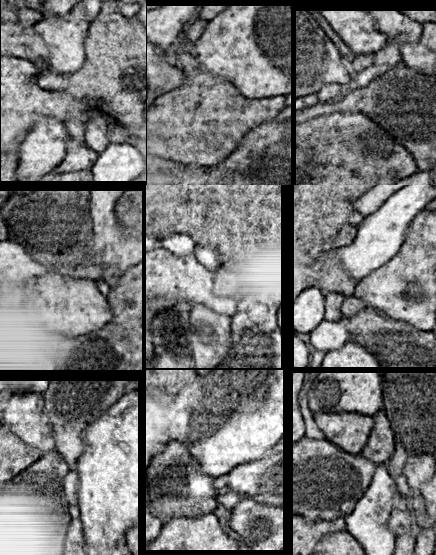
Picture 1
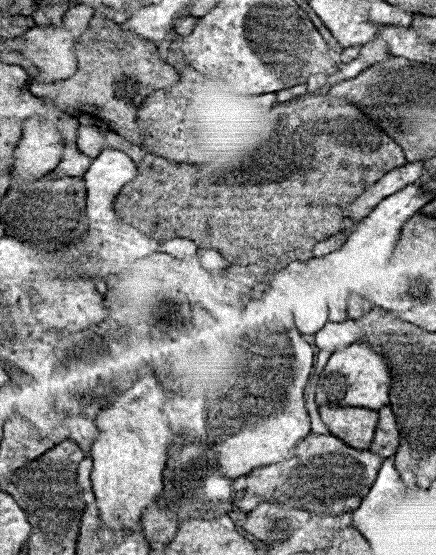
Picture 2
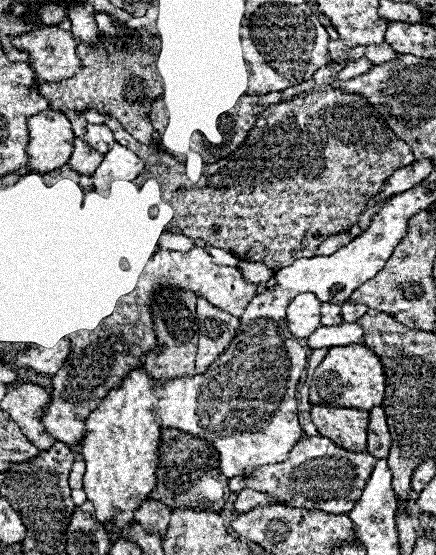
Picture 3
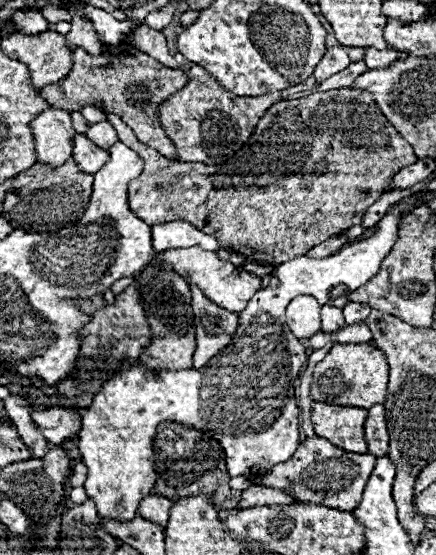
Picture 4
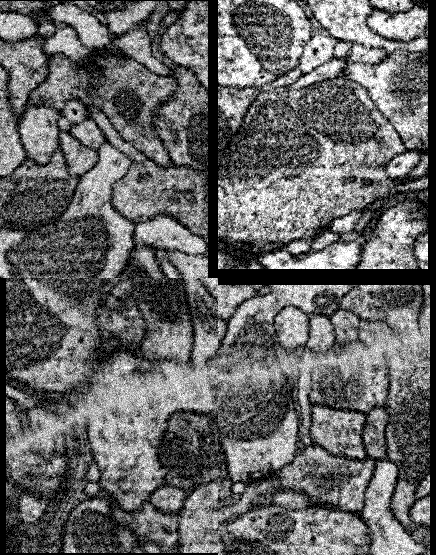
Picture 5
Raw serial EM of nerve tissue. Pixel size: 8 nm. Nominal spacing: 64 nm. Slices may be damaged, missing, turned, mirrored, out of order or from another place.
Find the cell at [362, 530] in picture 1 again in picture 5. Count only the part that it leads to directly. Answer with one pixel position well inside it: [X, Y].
[391, 546]

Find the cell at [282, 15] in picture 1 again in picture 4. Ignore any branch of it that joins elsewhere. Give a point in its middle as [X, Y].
[259, 38]

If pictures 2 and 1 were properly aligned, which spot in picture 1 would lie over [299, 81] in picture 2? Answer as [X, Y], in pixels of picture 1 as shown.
[310, 90]

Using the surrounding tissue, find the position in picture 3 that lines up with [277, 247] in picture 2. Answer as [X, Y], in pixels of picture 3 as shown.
[284, 245]

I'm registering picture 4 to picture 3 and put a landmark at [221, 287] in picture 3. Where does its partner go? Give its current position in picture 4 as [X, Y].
[221, 287]

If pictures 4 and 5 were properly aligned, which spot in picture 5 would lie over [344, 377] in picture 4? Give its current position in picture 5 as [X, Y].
[343, 381]

